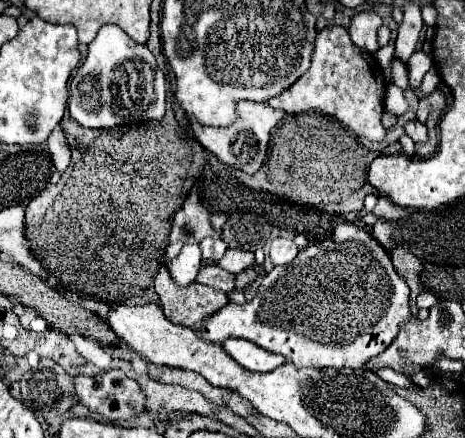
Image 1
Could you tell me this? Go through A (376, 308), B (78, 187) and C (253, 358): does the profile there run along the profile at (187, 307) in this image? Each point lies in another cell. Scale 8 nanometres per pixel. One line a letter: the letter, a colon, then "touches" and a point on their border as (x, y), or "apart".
A: touches (211, 314)
B: touches (153, 284)
C: apart

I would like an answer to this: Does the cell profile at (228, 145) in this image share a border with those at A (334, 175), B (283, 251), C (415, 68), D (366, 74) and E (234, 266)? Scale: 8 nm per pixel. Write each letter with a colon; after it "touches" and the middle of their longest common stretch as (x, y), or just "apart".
A: touches (268, 145)
B: apart
C: apart
D: touches (274, 107)
E: apart

